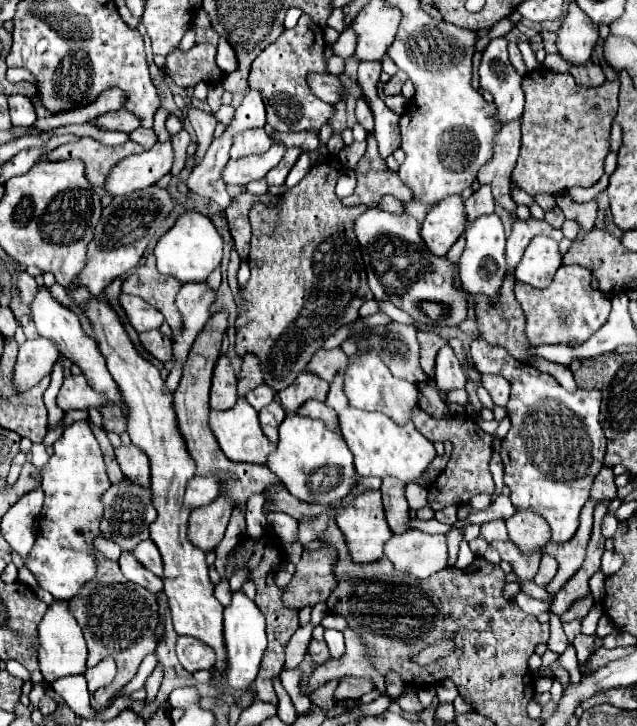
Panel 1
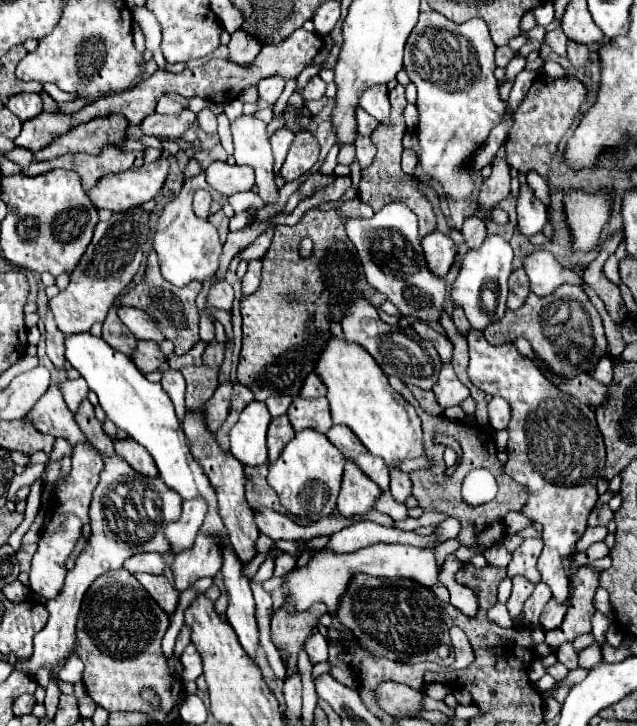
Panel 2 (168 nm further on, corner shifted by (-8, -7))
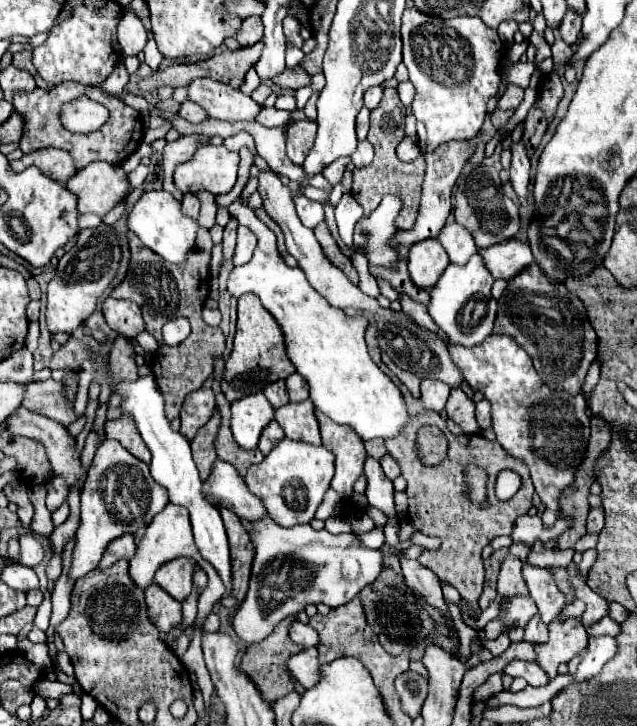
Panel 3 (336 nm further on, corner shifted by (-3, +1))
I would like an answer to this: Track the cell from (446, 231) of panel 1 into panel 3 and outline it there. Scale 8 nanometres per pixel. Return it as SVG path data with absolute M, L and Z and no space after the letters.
M438 239L420 241L420 243L412 245L410 253L408 253L410 281L418 289L430 289L440 279L440 275L448 267L448 263L450 263L448 255L442 249Z

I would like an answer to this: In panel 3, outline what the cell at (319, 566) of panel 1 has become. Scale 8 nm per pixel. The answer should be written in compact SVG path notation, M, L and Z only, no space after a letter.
M294 617L284 619L284 621L272 631L272 635L268 635L260 645L252 645L250 649L246 649L246 653L244 653L244 657L242 657L240 665L238 665L240 673L246 673L246 677L250 677L250 679L254 681L254 685L256 685L258 691L262 693L264 701L268 701L270 705L274 705L280 697L284 697L284 695L288 695L288 693L294 691L292 679L290 679L288 673L286 673L286 661L288 661L290 655L302 651L303 647L296 647L294 641L290 641L290 637L288 637L290 621L294 621Z

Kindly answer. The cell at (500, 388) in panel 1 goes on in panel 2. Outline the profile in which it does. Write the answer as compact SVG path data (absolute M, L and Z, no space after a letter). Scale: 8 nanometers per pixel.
M493 397L489 401L489 421L491 425L499 431L505 429L509 425L511 419L511 407L507 405L507 401L503 401L503 397Z

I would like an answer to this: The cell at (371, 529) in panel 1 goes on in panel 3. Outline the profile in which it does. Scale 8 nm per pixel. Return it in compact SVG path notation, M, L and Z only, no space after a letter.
M318 411L314 413L318 417L322 445L336 455L336 473L332 477L330 487L340 497L346 499L352 495L356 479L364 473L364 461L366 461L364 443L358 437L358 433L354 433L354 429L350 429L348 425L338 425L322 413Z

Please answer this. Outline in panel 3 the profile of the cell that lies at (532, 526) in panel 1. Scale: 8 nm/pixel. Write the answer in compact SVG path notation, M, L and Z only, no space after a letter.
M522 543L512 545L510 551L508 551L508 557L502 561L502 569L500 569L500 575L498 575L498 585L496 585L496 591L502 599L528 595L526 583L524 583L522 573L520 573L528 551L530 551L530 547L522 545Z

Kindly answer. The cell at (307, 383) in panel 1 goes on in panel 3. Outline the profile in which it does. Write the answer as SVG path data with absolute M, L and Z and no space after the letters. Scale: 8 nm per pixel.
M310 399L302 403L288 403L276 409L276 421L284 429L284 435L288 439L320 445L318 421L314 417L314 405Z

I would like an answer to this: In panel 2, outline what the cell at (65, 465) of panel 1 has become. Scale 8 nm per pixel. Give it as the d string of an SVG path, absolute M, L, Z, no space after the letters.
M77 443L73 447L71 471L63 477L61 485L57 487L57 493L55 493L53 503L51 503L53 515L51 515L47 527L41 533L39 549L33 555L33 565L31 565L31 571L29 571L31 589L45 599L55 599L63 589L63 581L65 581L65 575L67 575L65 561L69 559L71 551L75 549L77 541L81 539L83 525L89 523L87 511L89 511L89 505L91 505L95 485L99 483L99 473L101 471L103 471L103 459L101 459L99 451L91 443Z

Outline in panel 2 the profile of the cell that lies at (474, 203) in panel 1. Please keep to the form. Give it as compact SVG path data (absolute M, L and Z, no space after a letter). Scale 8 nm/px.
M473 215L473 217L467 217L465 223L463 223L463 229L461 229L463 237L465 237L465 243L471 247L471 249L477 249L483 239L487 237L487 221Z

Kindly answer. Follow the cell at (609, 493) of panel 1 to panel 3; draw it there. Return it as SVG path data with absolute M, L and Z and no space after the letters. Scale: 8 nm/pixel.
M598 507L598 509L590 509L588 513L588 533L594 533L598 535L604 527L604 511Z

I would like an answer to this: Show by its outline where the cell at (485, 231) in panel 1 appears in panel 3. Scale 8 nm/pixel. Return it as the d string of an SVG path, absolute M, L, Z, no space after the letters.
M474 255L464 267L458 265L448 265L438 283L430 291L430 303L428 303L428 313L438 325L440 333L450 343L464 345L464 347L474 347L480 345L488 335L492 335L492 325L496 317L496 299L490 295L490 287L494 283L494 277L490 277L490 271L484 267L482 257Z

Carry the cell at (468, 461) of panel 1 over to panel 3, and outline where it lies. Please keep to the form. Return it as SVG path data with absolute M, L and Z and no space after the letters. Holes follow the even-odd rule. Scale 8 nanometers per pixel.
M368 317L370 325L365 333L365 340L372 360L386 373L391 380L398 385L398 389L404 395L408 413L410 413L410 425L406 425L406 429L402 429L402 433L394 439L386 439L386 449L388 453L398 461L402 477L406 479L408 487L406 487L406 495L408 495L408 519L414 525L416 531L428 535L428 537L438 537L442 543L438 549L424 549L422 555L418 557L418 561L432 569L440 583L448 583L452 587L458 589L458 593L462 595L462 599L474 609L476 615L482 613L482 609L478 607L478 597L482 593L482 583L484 583L484 565L482 565L482 549L496 537L496 535L510 535L512 533L512 523L516 521L516 517L526 515L528 509L532 507L532 493L534 493L534 485L530 481L530 473L526 469L524 461L518 461L516 457L510 457L502 445L498 445L498 441L490 441L482 435L452 435L446 427L446 421L434 413L434 411L426 411L422 407L422 403L418 399L414 399L410 395L410 391L396 379L395 375L381 360L381 351L377 342L377 325L374 318ZM424 425L434 425L438 427L446 439L448 439L448 453L446 459L438 465L422 465L418 455L416 455L416 433L420 427ZM466 465L480 465L488 471L488 509L480 509L476 505L472 505L464 495L464 477L462 477L462 469ZM510 469L514 473L520 475L522 485L518 489L518 493L508 499L508 501L500 501L494 493L494 485L496 485L496 477L500 471Z

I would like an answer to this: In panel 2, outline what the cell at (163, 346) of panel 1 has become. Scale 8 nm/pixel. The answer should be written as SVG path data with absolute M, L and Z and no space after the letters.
M139 341L133 361L141 369L141 373L153 373L153 371L159 371L163 363L167 363L167 357L155 341Z

